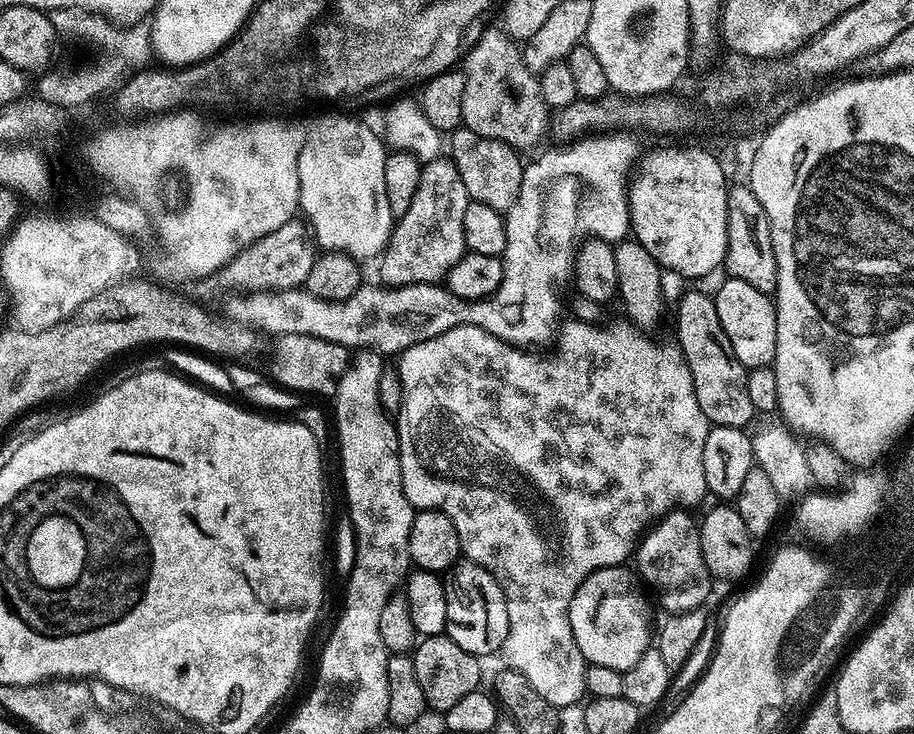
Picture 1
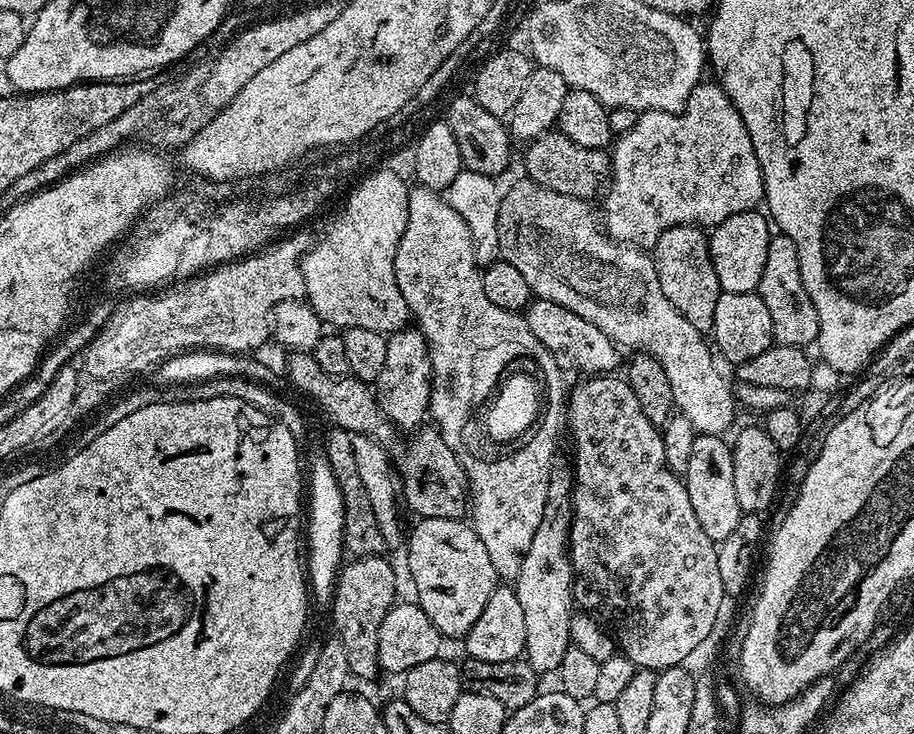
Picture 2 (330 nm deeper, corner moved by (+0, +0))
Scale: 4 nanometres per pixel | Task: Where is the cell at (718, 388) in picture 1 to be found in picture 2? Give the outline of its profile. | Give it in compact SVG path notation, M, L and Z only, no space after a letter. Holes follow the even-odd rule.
M679 224L670 230L660 233L654 245L654 259L658 272L658 282L662 286L662 294L694 326L698 331L708 334L714 322L714 306L718 306L720 283L714 274L714 266L708 257L708 236L703 227L695 224Z

